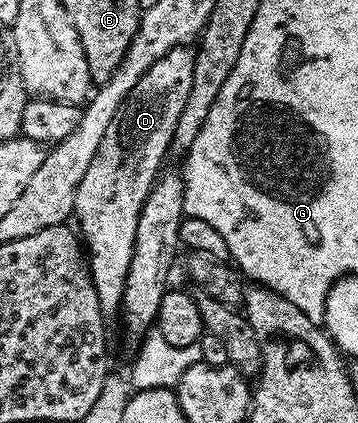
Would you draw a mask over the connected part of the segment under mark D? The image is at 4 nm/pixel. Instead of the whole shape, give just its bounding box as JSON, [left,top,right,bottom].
[73,44,195,316]

